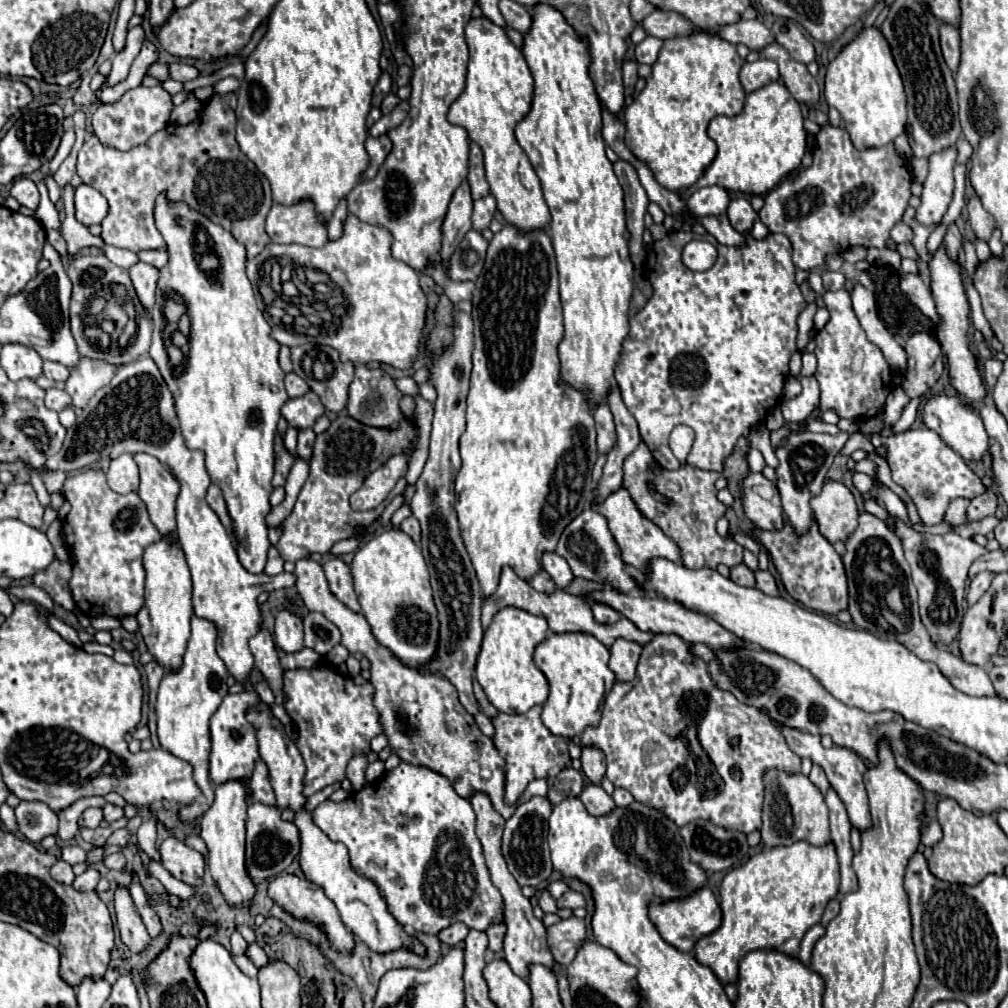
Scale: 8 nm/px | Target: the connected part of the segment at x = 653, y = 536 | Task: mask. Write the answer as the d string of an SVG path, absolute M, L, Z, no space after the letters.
M620 487L620 491L614 491L612 495L608 495L608 499L604 499L604 503L590 503L592 509L600 515L604 515L608 519L608 529L612 533L612 537L616 539L616 545L622 553L624 563L636 567L638 571L646 571L648 567L648 559L652 557L664 557L668 561L680 561L680 549L678 545L668 539L664 535L664 531L660 531L660 527L656 527L650 519L644 519L644 515L640 515L640 509L636 507L634 499L628 495L628 491L624 487Z

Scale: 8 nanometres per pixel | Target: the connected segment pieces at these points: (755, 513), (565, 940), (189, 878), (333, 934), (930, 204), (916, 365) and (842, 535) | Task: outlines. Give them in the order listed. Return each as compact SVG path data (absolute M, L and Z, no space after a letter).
M748 471L742 481L742 505L746 517L758 529L780 529L782 527L782 505L776 485L762 473Z
M578 917L562 919L546 929L548 947L558 965L570 965L580 943L586 939L586 925Z
M168 837L160 845L160 855L162 855L162 865L180 881L192 885L192 887L202 887L204 881L204 869L206 869L206 859L202 853L196 849L186 847L182 841L176 837Z
M282 873L278 877L274 877L268 885L268 895L280 903L288 913L292 913L294 917L300 919L308 919L312 923L324 925L324 931L330 939L330 945L342 953L348 953L354 947L354 937L346 931L344 923L340 923L340 913L336 911L336 905L324 895L324 891L320 891L320 887L316 887L316 883L308 883L308 879L302 879L298 875L290 875L290 873Z
M948 147L944 151L932 153L928 157L928 177L924 181L922 205L916 209L916 219L924 225L938 223L954 195L954 175L952 169L956 165L956 147Z
M916 333L906 341L908 367L902 389L910 397L920 397L940 379L944 371L944 355L940 343L928 333Z
M826 481L820 495L810 499L820 533L830 541L846 541L848 533L856 529L858 509L848 487L840 481Z

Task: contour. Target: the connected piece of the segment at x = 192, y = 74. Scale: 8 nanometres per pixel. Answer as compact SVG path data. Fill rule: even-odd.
M170 63L170 77L176 81L190 81L196 79L200 75L200 71L194 65L188 63Z

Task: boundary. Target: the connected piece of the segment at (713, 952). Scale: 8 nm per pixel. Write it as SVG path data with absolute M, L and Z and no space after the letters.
M796 841L792 845L778 845L772 849L764 849L762 853L748 859L738 869L732 869L722 885L720 885L720 907L722 907L722 925L702 937L696 947L696 959L710 967L722 983L734 983L738 979L738 963L740 959L754 949L776 949L786 955L796 955L802 937L810 927L820 923L820 917L828 905L828 901L838 897L840 887L840 863L836 859L836 847L828 841L824 847L810 845L808 841Z

